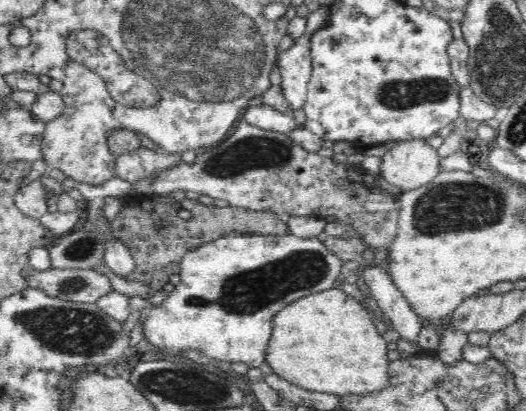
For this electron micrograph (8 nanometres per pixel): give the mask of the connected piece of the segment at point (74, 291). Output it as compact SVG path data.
M34 268L29 269L27 284L30 288L41 289L48 297L57 297L64 301L74 301L80 303L95 303L104 294L114 290L110 280L104 274L89 269L58 269L52 268L40 271Z

